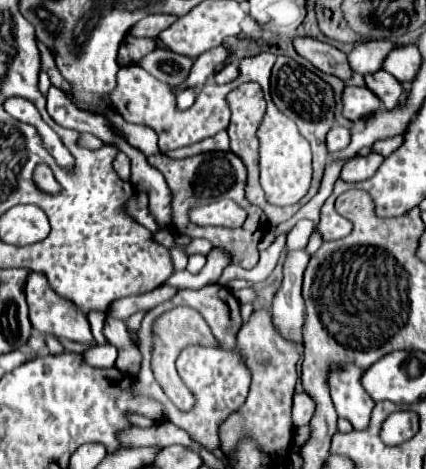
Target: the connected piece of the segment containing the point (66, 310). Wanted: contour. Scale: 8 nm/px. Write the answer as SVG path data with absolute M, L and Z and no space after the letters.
M33 272L27 280L25 286L25 294L27 294L27 304L29 304L29 318L31 318L31 326L33 330L41 332L41 334L53 334L57 338L67 338L73 342L83 342L89 344L93 342L93 334L87 322L87 316L67 298L61 298L47 282L47 278L43 274Z

